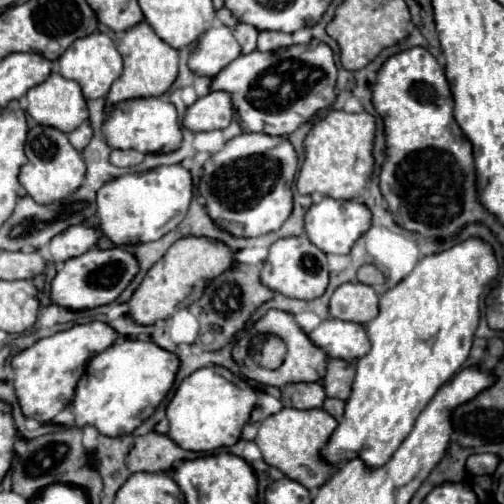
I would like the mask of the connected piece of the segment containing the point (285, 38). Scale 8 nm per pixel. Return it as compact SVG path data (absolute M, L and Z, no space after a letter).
M261 30L259 38L257 38L257 50L261 50L261 52L273 52L279 48L287 48L291 44L293 44L291 34L285 34L285 32Z

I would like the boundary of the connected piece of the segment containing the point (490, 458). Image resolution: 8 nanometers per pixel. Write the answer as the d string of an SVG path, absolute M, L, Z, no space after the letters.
M471 454L467 458L467 470L469 474L493 474L499 466L501 458L495 454Z

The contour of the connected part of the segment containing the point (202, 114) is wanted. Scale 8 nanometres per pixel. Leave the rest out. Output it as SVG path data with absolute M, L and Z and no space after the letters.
M211 90L209 94L201 96L195 104L187 108L183 118L183 126L193 132L205 130L223 130L233 120L235 110L229 92Z

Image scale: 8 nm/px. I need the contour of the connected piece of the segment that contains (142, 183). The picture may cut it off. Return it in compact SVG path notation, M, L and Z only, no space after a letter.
M181 164L159 166L139 174L125 174L107 182L97 192L99 228L117 246L159 240L185 218L193 196L191 172Z

